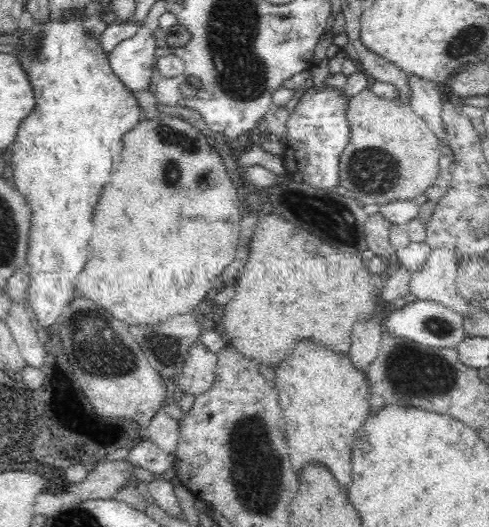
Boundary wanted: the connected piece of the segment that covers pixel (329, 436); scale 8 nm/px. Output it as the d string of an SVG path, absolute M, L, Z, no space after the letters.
M310 341L300 343L294 349L294 355L275 370L276 381L272 386L277 391L279 404L284 410L286 451L290 463L294 465L294 471L300 473L302 467L306 467L308 463L322 463L348 491L348 483L352 481L352 439L354 433L364 425L370 407L370 382L367 374L355 369L346 355L336 355L334 351L324 349L322 345L314 345Z

